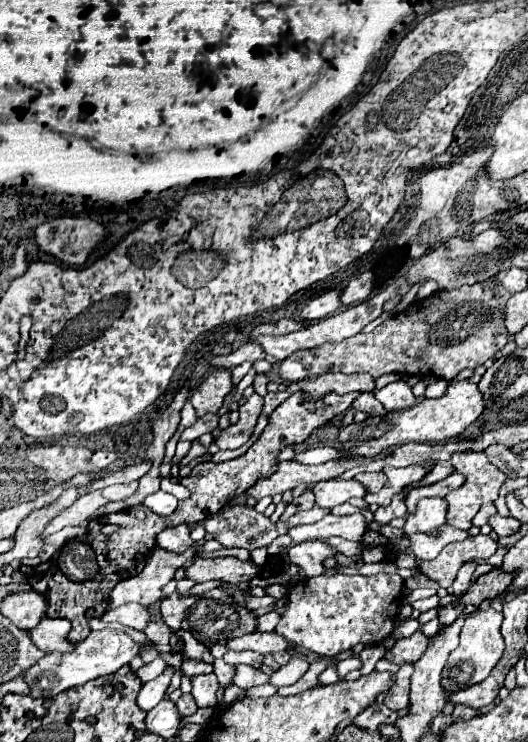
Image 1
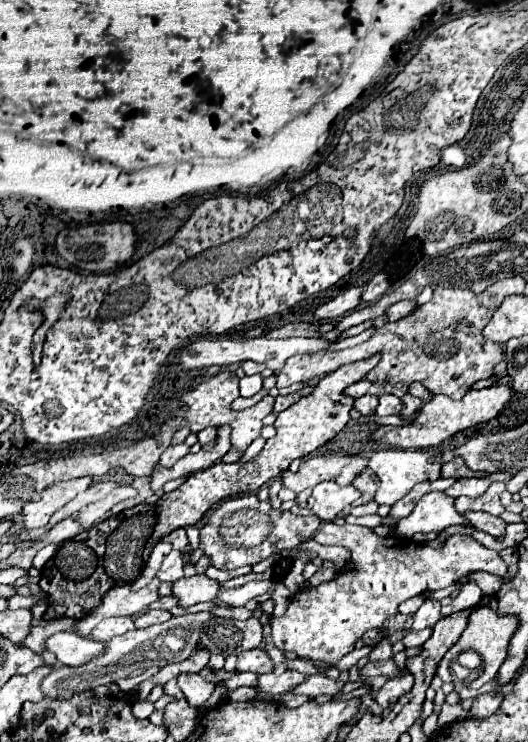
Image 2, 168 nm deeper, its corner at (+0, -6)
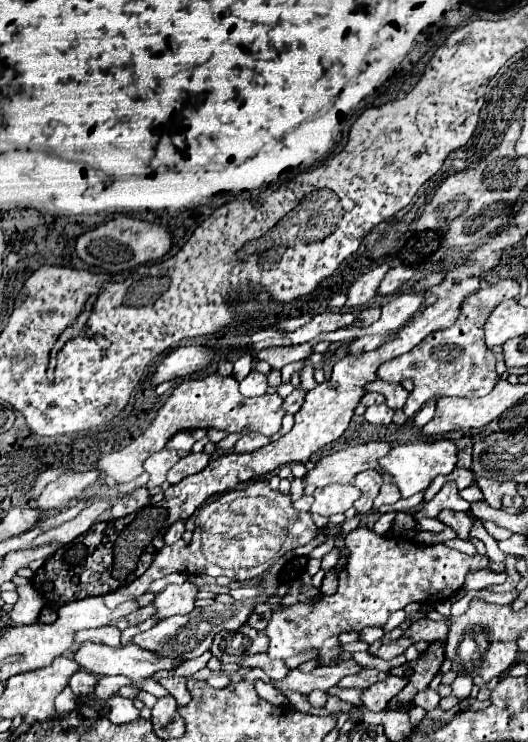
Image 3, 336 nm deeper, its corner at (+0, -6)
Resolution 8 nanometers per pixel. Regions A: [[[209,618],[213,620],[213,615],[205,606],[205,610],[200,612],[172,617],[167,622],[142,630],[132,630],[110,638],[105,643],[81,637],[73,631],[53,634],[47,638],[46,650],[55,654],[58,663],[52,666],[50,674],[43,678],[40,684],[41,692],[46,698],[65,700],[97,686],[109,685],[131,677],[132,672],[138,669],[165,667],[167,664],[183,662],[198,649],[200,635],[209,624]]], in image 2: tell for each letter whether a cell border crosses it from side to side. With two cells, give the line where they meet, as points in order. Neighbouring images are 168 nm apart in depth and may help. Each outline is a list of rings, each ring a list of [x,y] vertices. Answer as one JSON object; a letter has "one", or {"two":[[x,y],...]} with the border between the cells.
{"A":{"two":[[104,643],[100,652],[84,664],[67,665],[58,663]]}}

